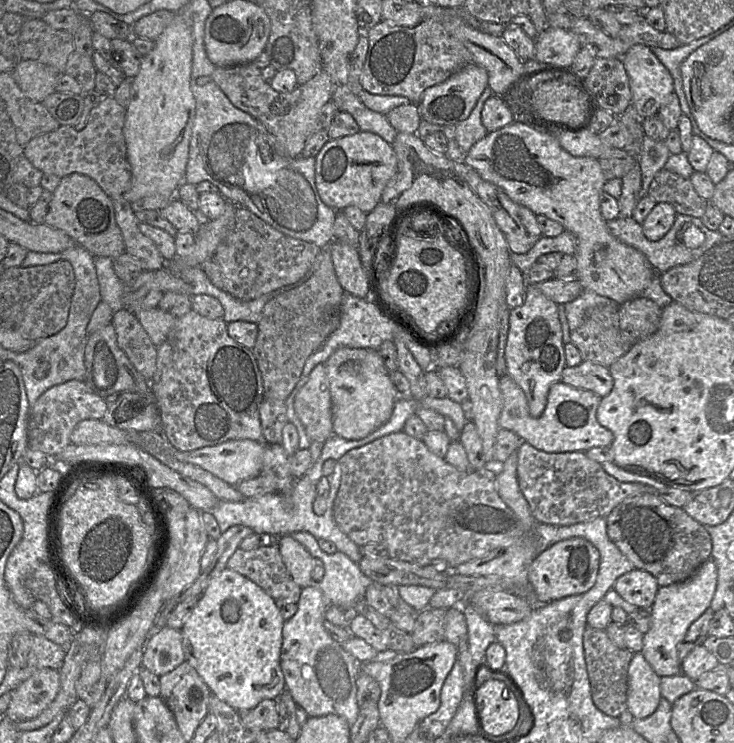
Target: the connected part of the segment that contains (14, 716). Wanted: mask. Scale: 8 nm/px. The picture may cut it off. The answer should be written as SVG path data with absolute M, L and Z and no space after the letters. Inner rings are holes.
M39 669L10 691L11 701L3 715L15 722L35 718L53 702L59 689L60 672Z

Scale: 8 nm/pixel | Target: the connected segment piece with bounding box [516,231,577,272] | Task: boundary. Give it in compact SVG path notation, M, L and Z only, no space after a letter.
M564 231L556 237L542 236L526 254L519 255L516 259L519 259L520 270L524 272L535 264L543 254L560 252L564 255L573 255L576 248L576 236L569 231Z

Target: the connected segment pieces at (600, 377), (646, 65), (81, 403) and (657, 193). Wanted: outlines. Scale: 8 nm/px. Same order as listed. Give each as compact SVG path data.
M583 361L574 367L565 367L561 382L575 388L590 390L600 397L607 396L614 385L610 369L591 361Z
M642 44L631 46L621 59L629 77L632 93L631 104L643 119L658 115L661 106L666 102L666 98L674 91L670 72L655 56L652 49Z
M71 380L45 391L30 408L27 418L28 449L56 458L70 444L71 434L83 420L102 420L107 410L105 398L94 393L84 380Z
M661 169L654 177L648 195L657 203L671 204L677 214L701 219L709 203L695 191L689 179Z

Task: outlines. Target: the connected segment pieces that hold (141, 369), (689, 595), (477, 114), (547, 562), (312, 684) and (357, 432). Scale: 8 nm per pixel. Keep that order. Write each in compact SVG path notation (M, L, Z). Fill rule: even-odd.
M130 309L113 313L111 323L119 348L139 374L150 382L156 371L157 347Z
M709 558L687 580L660 587L650 610L651 627L643 635L641 654L659 676L674 676L681 673L678 644L683 640L690 625L710 607L716 591L718 569Z
M487 86L469 117L456 124L456 141L464 152L468 152L479 140L489 132L481 120L481 112L484 103L494 95L491 87Z
M572 537L556 542L540 553L528 569L528 580L537 601L547 604L553 600L587 592L596 582L599 566L599 550L585 538Z
M299 531L290 535L322 562L324 576L319 582L301 589L297 612L284 623L280 667L285 686L309 717L336 714L352 726L359 712L356 679L360 663L328 633L324 626L325 611L329 606L337 606L352 615L357 603L365 599L365 591L373 581L344 553L322 551L312 534Z
M340 347L324 363L329 380L334 433L346 440L360 440L391 417L395 391L389 371L377 350Z

